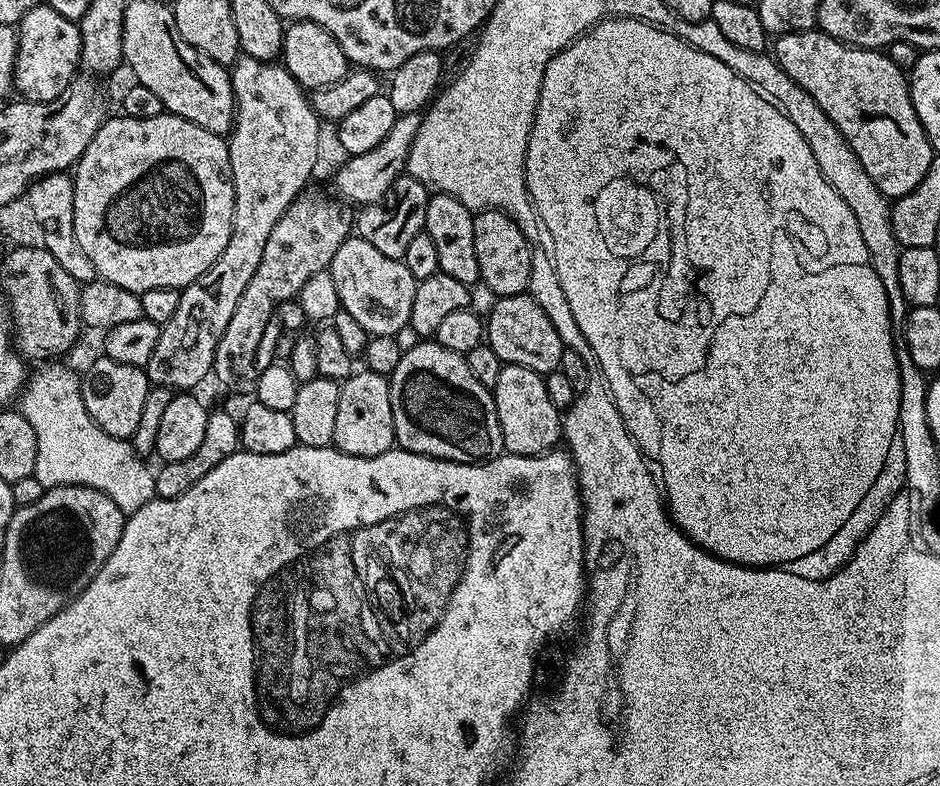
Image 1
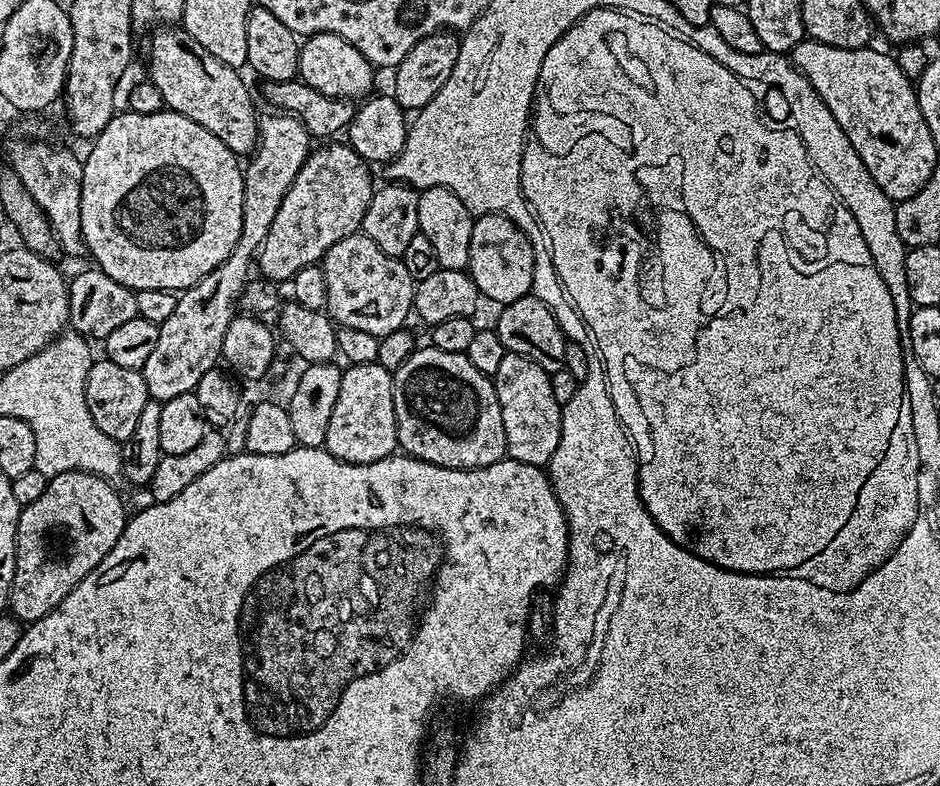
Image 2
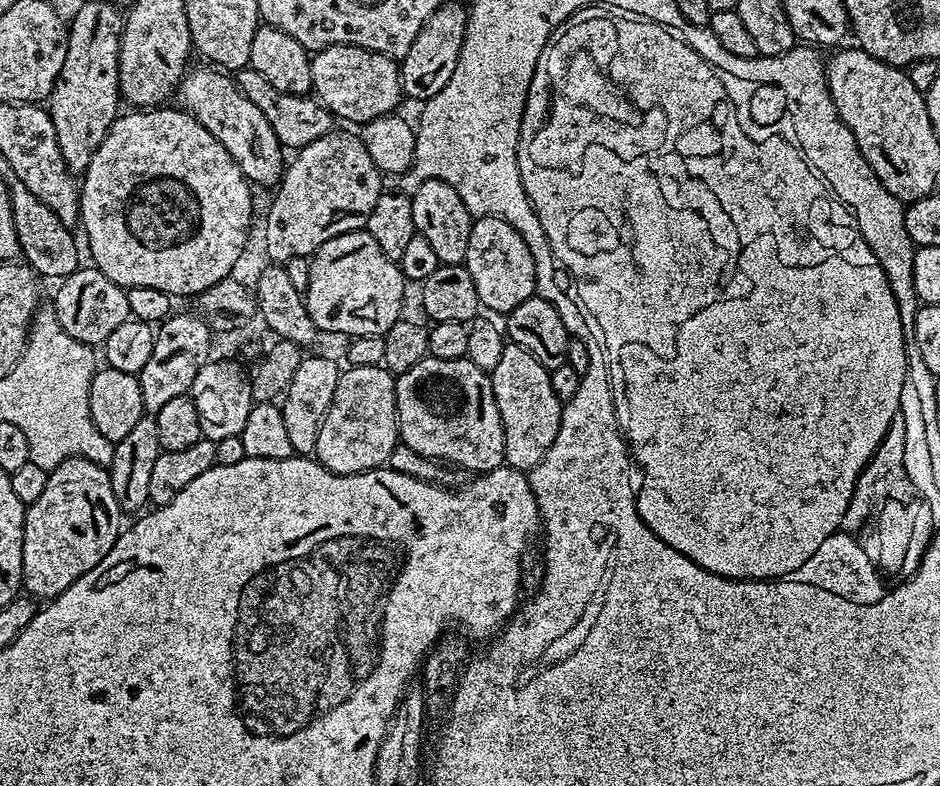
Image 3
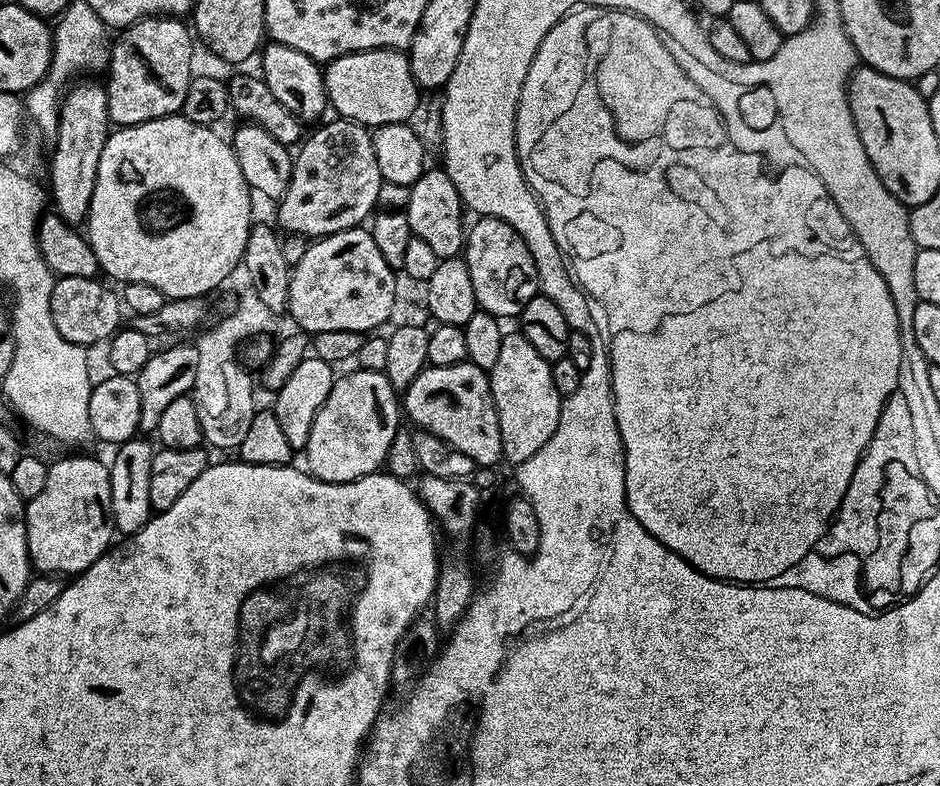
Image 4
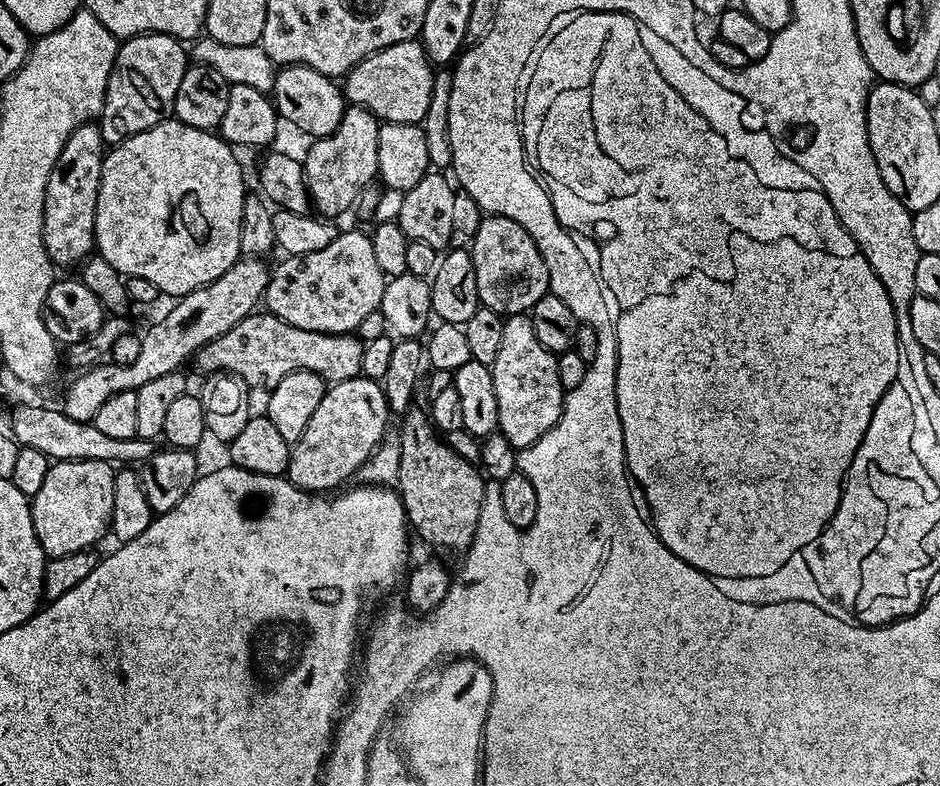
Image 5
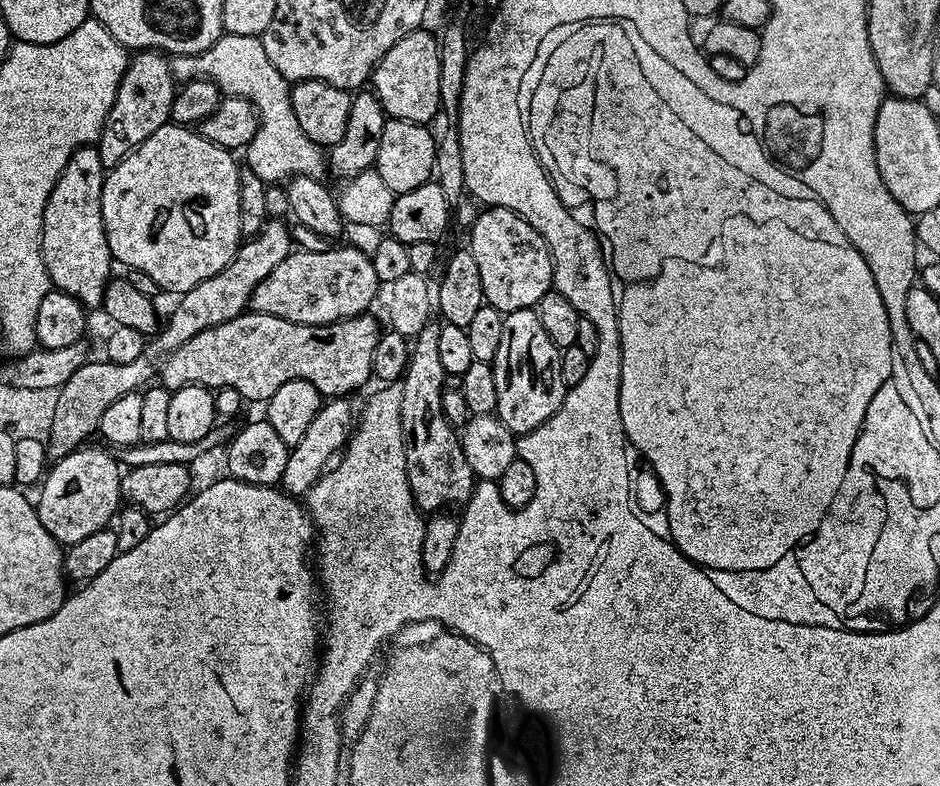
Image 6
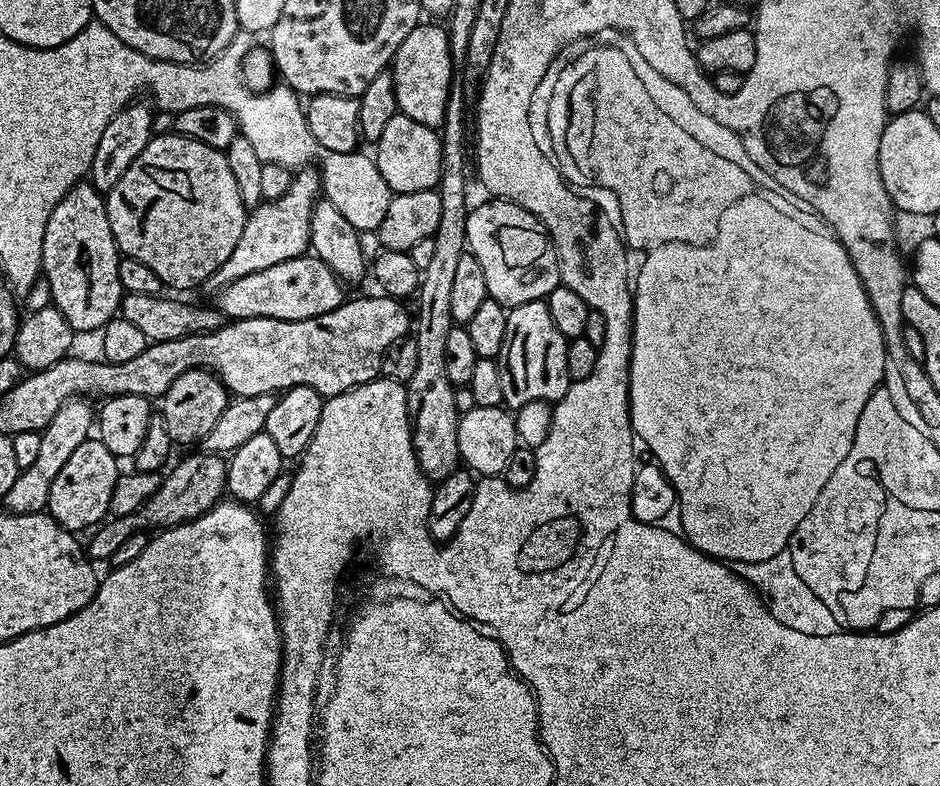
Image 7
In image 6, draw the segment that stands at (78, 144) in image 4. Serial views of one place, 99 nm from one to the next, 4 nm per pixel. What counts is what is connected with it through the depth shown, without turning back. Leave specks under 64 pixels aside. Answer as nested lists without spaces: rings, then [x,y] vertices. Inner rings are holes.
[[[96,146],[77,148],[76,153],[66,162],[54,190],[50,190],[50,198],[46,202],[44,221],[42,222],[42,258],[52,280],[52,288],[70,294],[85,309],[99,309],[104,302],[106,286],[113,279],[114,261],[112,251],[106,242],[106,230],[102,222],[102,186],[106,169],[100,149]]]

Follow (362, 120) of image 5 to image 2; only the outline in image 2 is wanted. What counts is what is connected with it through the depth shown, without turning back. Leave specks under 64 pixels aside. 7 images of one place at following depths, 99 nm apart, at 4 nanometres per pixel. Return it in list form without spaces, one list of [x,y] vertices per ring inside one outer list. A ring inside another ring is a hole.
[[[328,142],[325,148],[309,151],[302,170],[298,170],[298,178],[286,190],[286,198],[282,198],[282,206],[278,206],[278,214],[274,214],[274,226],[270,226],[270,234],[266,234],[264,244],[258,253],[258,272],[265,280],[288,282],[303,267],[319,265],[324,255],[338,242],[347,236],[357,235],[361,231],[366,214],[366,206],[370,206],[370,198],[374,191],[369,165],[346,142]]]

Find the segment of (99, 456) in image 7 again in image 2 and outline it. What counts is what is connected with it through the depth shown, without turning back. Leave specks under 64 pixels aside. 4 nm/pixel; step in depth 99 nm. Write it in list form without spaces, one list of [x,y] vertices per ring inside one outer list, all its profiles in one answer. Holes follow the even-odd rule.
[[[67,472],[49,479],[46,490],[34,502],[23,505],[20,509],[18,526],[16,527],[16,561],[14,562],[14,578],[8,595],[8,608],[11,615],[21,622],[31,622],[50,614],[110,554],[110,550],[124,533],[126,515],[124,504],[113,485],[100,476],[89,472]]]

